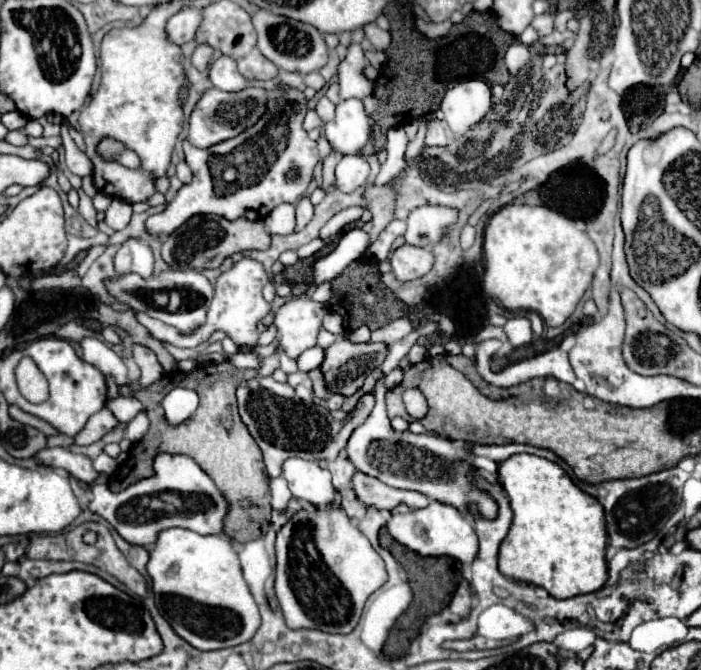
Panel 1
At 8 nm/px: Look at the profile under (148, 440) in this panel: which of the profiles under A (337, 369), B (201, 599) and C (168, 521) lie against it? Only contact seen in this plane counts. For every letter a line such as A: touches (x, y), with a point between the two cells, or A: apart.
A: apart
B: touches (228, 537)
C: touches (201, 468)

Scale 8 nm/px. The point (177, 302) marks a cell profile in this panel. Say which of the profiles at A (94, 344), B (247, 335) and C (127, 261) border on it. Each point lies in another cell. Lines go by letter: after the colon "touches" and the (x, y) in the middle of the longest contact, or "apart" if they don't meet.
A: apart
B: touches (174, 326)
C: touches (137, 274)

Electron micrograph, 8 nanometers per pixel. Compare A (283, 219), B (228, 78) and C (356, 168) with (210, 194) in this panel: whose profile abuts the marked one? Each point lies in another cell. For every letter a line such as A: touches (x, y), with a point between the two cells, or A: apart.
A: touches (277, 206)
B: apart
C: apart

